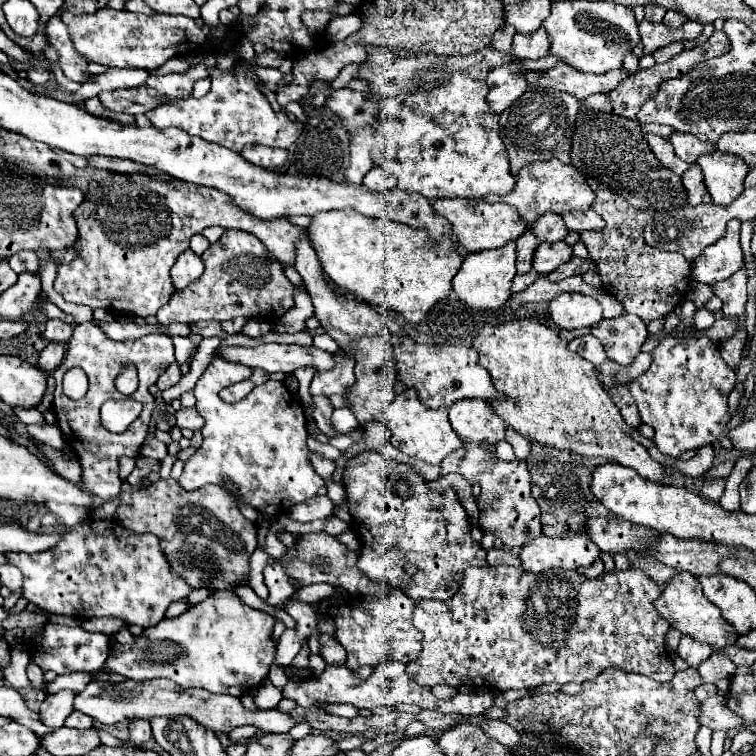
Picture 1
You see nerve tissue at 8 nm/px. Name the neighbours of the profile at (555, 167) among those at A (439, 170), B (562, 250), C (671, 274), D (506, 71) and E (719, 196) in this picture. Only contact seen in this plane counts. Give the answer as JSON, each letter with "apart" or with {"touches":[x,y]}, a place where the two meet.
{"A":{"touches":[504,193]},"B":"apart","C":{"touches":[593,192]},"D":"apart","E":"apart"}

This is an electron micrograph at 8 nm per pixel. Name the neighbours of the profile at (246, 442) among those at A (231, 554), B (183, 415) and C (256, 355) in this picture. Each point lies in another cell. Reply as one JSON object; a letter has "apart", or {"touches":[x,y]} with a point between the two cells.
{"A":{"touches":[197,489]},"B":{"touches":[201,417]},"C":{"touches":[233,362]}}

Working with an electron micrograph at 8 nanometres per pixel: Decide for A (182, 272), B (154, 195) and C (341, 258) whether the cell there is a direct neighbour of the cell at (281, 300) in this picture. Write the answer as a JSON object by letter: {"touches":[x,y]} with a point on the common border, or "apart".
{"A":{"touches":[198,277]},"B":{"touches":[259,241]},"C":"apart"}

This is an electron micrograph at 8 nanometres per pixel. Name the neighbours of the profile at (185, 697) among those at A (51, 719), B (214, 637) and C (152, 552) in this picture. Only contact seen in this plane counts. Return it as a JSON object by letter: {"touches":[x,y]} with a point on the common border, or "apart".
{"A":{"touches":[73,702]},"B":{"touches":[180,685]},"C":"apart"}

